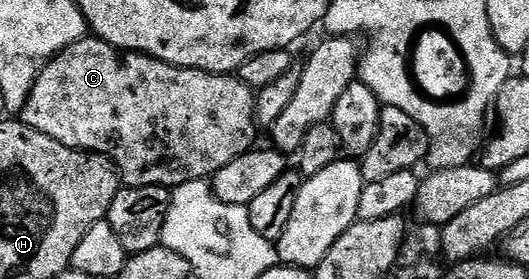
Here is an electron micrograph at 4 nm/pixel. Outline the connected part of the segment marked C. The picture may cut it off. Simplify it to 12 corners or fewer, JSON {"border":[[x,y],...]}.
{"border":[[88,36],[21,121],[124,187],[210,179],[256,91]]}

